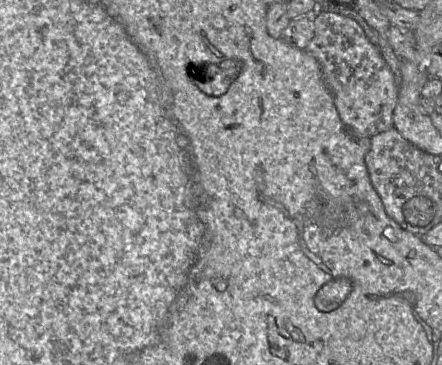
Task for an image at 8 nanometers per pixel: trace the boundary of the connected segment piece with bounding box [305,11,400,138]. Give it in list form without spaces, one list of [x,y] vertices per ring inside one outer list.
[[[316,11],[312,16],[314,36],[305,50],[319,62],[323,81],[334,98],[341,121],[354,133],[367,138],[394,128],[393,113],[398,102],[400,88],[398,80],[380,51],[369,41],[364,30],[355,20],[328,11]]]

